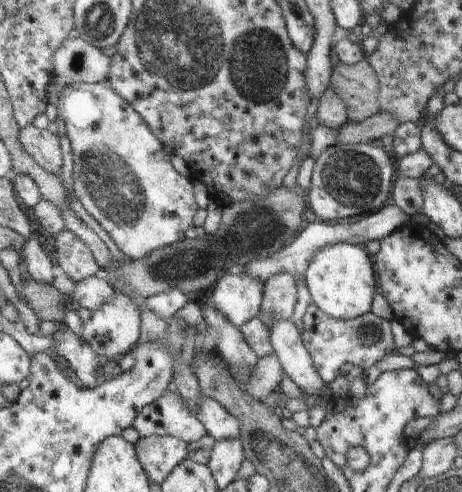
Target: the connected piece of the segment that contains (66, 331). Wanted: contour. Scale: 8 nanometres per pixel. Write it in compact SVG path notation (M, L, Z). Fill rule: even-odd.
M62 322L59 325L60 329L51 336L54 355L62 356L68 361L69 366L74 370L84 388L91 389L98 386L100 383L100 376L96 376L96 370L100 371L98 355L90 348L89 344L86 344L79 336L76 336L66 323Z

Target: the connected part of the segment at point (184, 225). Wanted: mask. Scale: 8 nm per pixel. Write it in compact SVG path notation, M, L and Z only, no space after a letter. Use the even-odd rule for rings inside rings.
M106 82L66 86L58 104L71 142L74 192L84 210L99 222L108 236L126 257L144 259L151 252L172 246L185 238L184 232L193 225L199 206L194 196L192 178L180 174L170 163L161 140L145 120Z

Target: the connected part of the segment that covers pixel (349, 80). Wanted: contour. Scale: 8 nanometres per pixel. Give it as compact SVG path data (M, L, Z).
M368 61L358 64L341 64L332 68L330 87L334 87L347 106L349 122L361 123L382 112L379 98L379 80Z

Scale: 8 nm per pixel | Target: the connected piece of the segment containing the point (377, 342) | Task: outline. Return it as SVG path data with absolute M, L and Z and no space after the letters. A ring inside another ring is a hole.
M311 303L303 315L301 339L304 348L306 348L313 360L313 365L316 367L318 374L322 377L322 380L325 383L330 384L330 382L339 375L340 368L342 368L343 364L350 363L360 367L362 370L377 365L378 362L386 356L384 351L390 352L392 350L391 330L392 324L390 321L374 316L374 313L371 311L368 311L362 316L357 316L356 318L337 319L326 314L323 310L320 310L314 303Z

